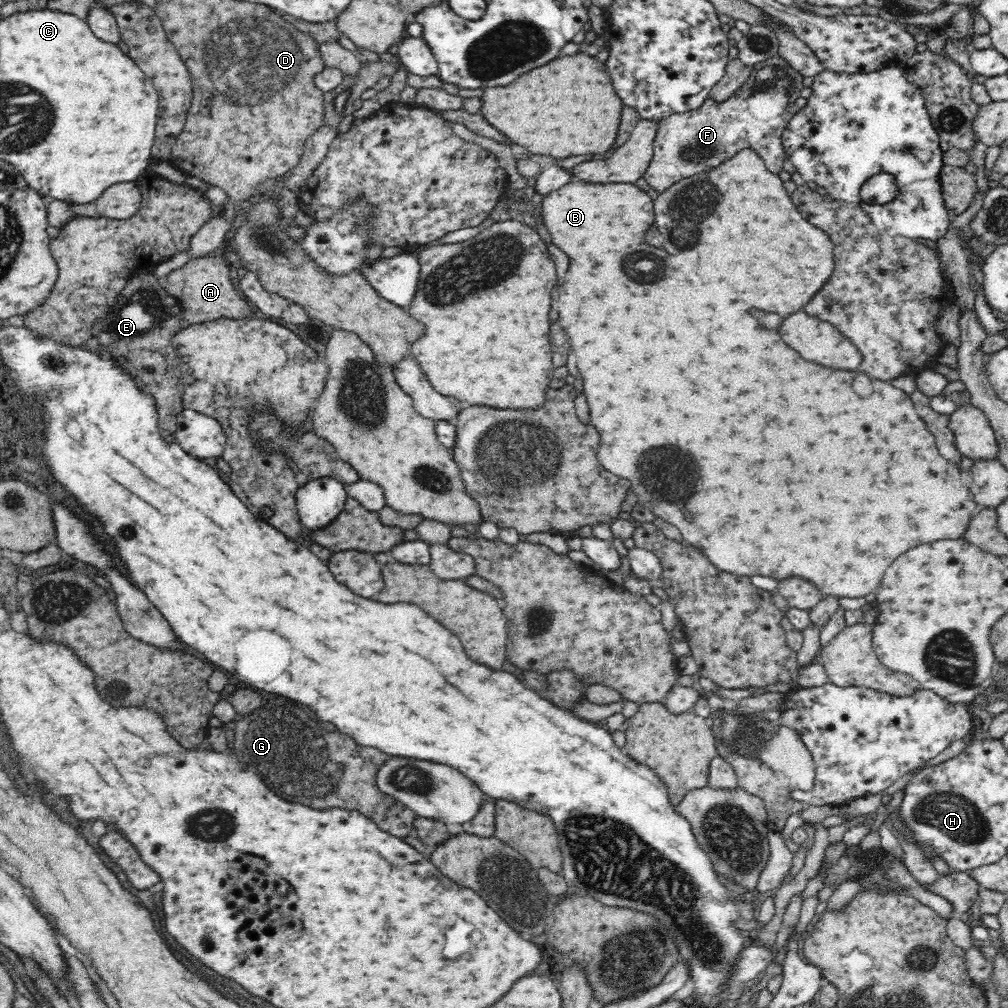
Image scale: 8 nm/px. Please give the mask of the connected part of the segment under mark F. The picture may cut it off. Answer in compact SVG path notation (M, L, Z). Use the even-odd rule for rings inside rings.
M774 55L762 61L728 100L714 102L708 98L694 110L672 113L662 119L656 130L653 155L643 177L651 188L661 193L680 179L717 167L743 148L756 151L768 170L778 174L787 158L781 133L799 112L796 98L801 96L804 77L780 55Z

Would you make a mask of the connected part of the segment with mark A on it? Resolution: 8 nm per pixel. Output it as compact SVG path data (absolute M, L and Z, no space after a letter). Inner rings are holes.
M219 253L206 255L190 260L184 266L169 272L163 279L166 292L179 302L180 317L186 322L196 324L218 318L240 318L240 316L250 316L252 313L252 304L247 299L242 300L224 262L224 257Z

